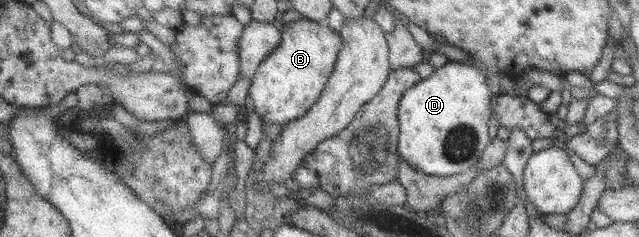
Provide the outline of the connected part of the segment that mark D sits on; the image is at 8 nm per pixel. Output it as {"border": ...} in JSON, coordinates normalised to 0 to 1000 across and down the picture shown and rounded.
{"border":[[[687,253],[676,316],[640,367],[624,426],[621,646],[645,705],[670,738],[725,734],[745,696],[768,599],[764,544],[772,414],[751,287]]]}

